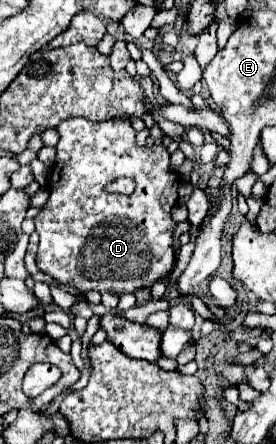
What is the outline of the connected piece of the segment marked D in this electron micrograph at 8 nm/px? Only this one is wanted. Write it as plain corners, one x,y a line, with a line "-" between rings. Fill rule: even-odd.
82,117
76,119
66,119
58,125
58,131
60,131
60,141
56,145
56,163
50,171
50,199
48,203
44,205
42,213
34,219
36,223
36,233
40,235
40,245
38,245
38,255
36,255
36,265
40,267
40,271
52,275
58,283
62,285
74,285
76,289
80,289
82,293
88,293
90,289
98,289
100,293
116,293
116,295
122,295
122,293
134,293
138,291
140,287
150,287
154,285
156,279
164,277
170,273
172,265
174,265
174,243
172,243
172,233
174,233
174,227
176,223
172,221
170,217
170,211
172,207
176,205
178,201
178,187
182,183
182,179
172,173
168,169
168,163
170,163
170,155
166,151
164,145
160,143
154,143
150,147
138,147
136,141
134,141
134,135
136,131
132,129
130,121
122,121
122,119
108,119
108,121
102,121
102,123
92,123
92,121
84,121
-
114,177
132,177
136,181
136,191
132,195
116,195
116,193
106,193
106,185
114,181

